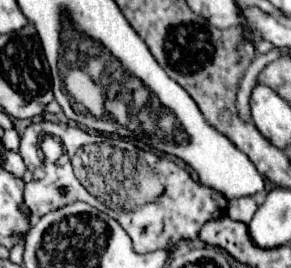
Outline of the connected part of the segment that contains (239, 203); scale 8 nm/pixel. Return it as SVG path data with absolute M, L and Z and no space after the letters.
M236 198L236 200L230 200L230 202L228 202L226 214L228 214L232 220L238 220L238 222L248 224L248 220L252 220L256 208L258 208L258 206L256 206L256 202L254 202L252 198Z

